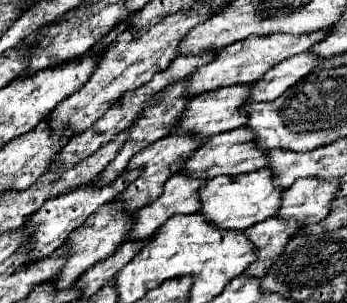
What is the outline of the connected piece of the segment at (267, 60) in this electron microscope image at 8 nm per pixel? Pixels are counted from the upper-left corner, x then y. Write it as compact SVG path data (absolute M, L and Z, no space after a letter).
M325 29L321 31L313 31L313 33L305 33L305 35L269 35L269 37L257 37L251 35L243 41L235 41L223 49L219 49L219 55L215 55L215 59L211 63L205 63L203 67L199 67L199 71L195 71L195 75L189 75L187 79L187 99L203 93L203 91L211 91L211 89L219 89L219 87L229 87L229 85L247 85L253 83L257 79L263 77L265 71L269 71L275 63L293 57L297 53L305 53L309 51L309 47L317 41L321 41L327 35Z

